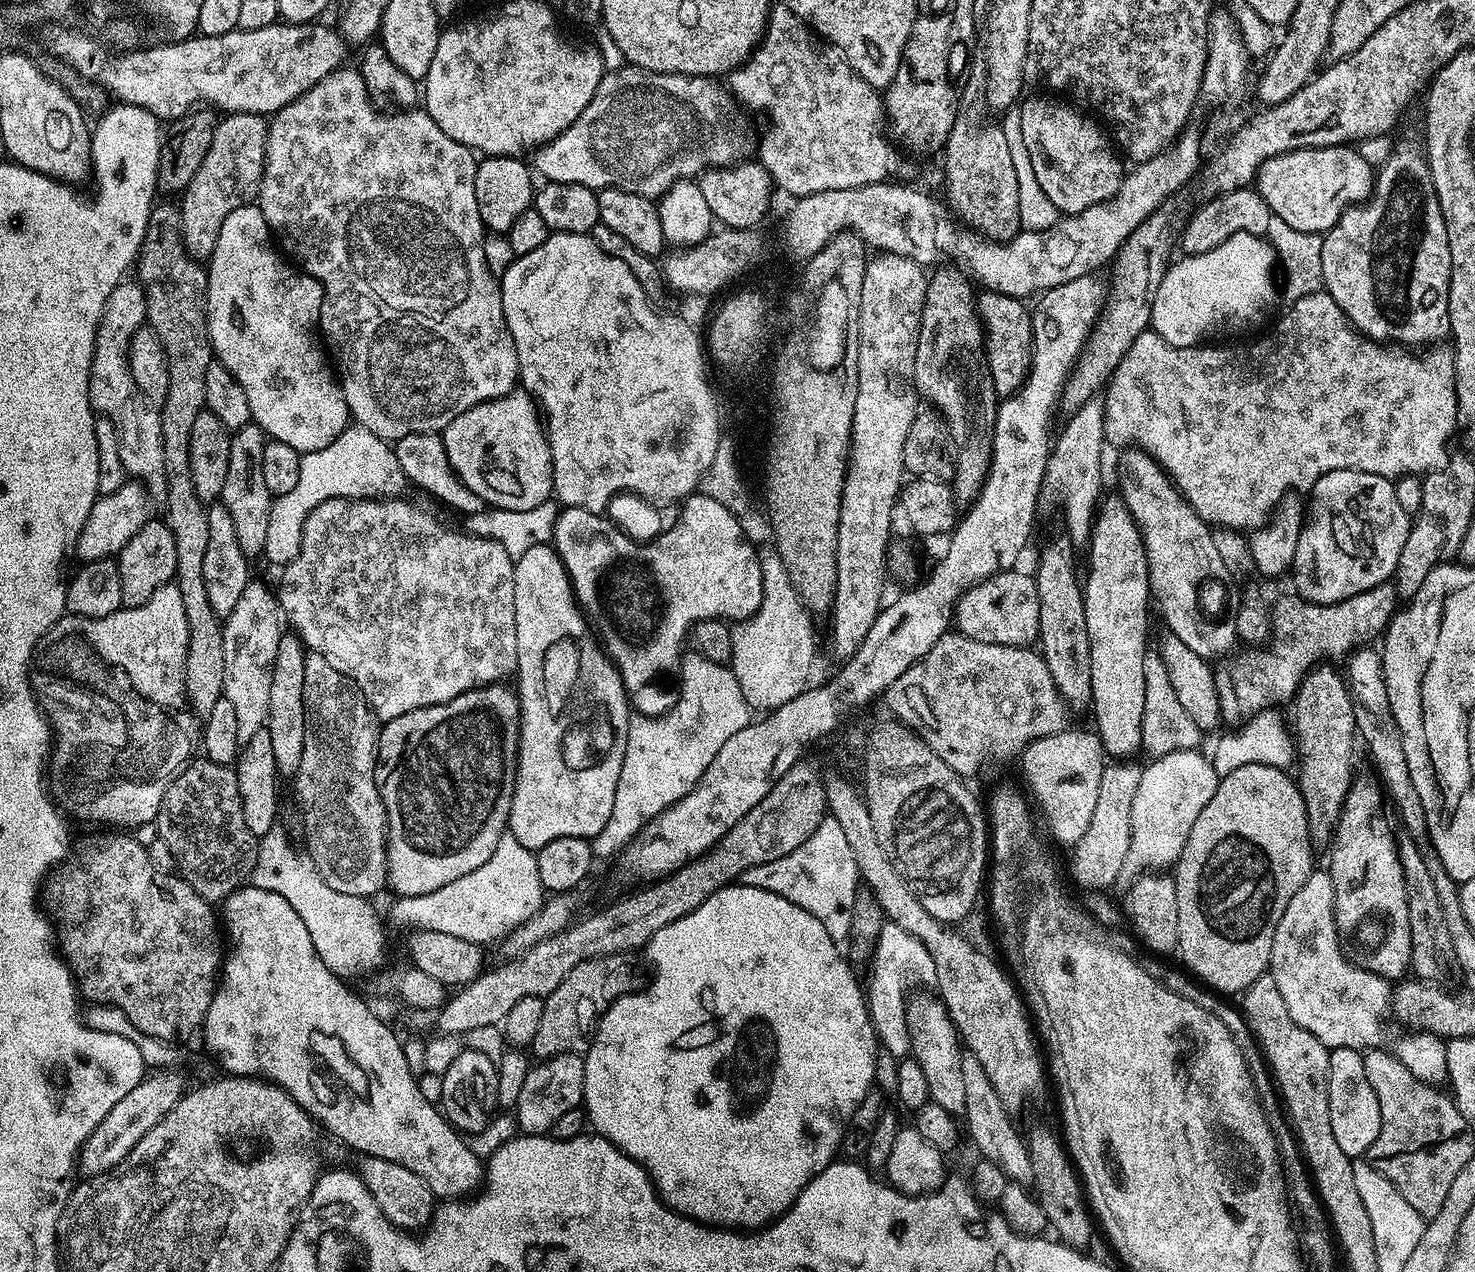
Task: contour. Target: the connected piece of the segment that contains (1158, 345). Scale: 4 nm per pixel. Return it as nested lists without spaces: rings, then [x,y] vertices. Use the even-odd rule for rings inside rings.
[[[1319,290],[1319,291],[1317,291],[1317,292],[1314,292],[1314,293],[1310,293],[1310,294],[1306,294],[1306,296],[1305,296],[1305,297],[1304,297],[1304,298],[1302,298],[1302,299],[1301,299],[1301,300],[1298,300],[1298,301],[1294,301],[1294,302],[1292,302],[1292,303],[1291,303],[1291,304],[1290,304],[1290,307],[1289,307],[1289,308],[1288,308],[1288,309],[1290,309],[1290,310],[1289,310],[1289,312],[1288,312],[1288,313],[1286,313],[1286,314],[1285,314],[1285,316],[1284,316],[1284,317],[1282,317],[1282,318],[1281,318],[1281,320],[1280,320],[1280,321],[1278,321],[1278,322],[1277,322],[1277,324],[1276,324],[1276,329],[1274,329],[1274,330],[1273,330],[1273,332],[1272,332],[1272,333],[1270,333],[1270,334],[1269,334],[1269,336],[1264,336],[1264,337],[1262,337],[1262,338],[1261,338],[1261,340],[1256,340],[1256,341],[1254,341],[1254,342],[1253,342],[1253,344],[1236,344],[1236,345],[1234,345],[1234,346],[1233,346],[1233,348],[1208,348],[1208,347],[1212,347],[1212,346],[1197,346],[1197,347],[1194,347],[1194,348],[1179,348],[1179,347],[1178,347],[1178,346],[1170,346],[1170,342],[1166,342],[1166,341],[1165,341],[1165,340],[1164,340],[1164,339],[1163,339],[1163,338],[1162,338],[1162,337],[1160,337],[1160,336],[1159,336],[1159,335],[1158,335],[1158,333],[1156,333],[1156,332],[1154,332],[1154,331],[1151,331],[1151,330],[1149,330],[1149,331],[1147,331],[1147,332],[1143,332],[1143,333],[1142,333],[1142,334],[1138,334],[1138,338],[1134,338],[1134,342],[1133,342],[1133,343],[1132,343],[1132,345],[1131,345],[1131,346],[1130,346],[1130,350],[1129,350],[1129,351],[1128,351],[1128,352],[1127,352],[1127,353],[1126,353],[1126,354],[1125,354],[1125,356],[1124,356],[1124,357],[1123,357],[1123,358],[1122,358],[1122,362],[1118,362],[1118,366],[1117,366],[1117,367],[1116,367],[1116,369],[1115,369],[1115,370],[1114,370],[1114,371],[1113,371],[1113,372],[1112,372],[1112,375],[1111,375],[1111,377],[1110,377],[1110,379],[1109,379],[1109,380],[1108,380],[1108,382],[1107,382],[1107,384],[1106,384],[1106,387],[1105,387],[1105,388],[1104,388],[1104,389],[1103,389],[1103,392],[1102,392],[1102,399],[1103,399],[1103,401],[1104,401],[1104,438],[1105,438],[1105,441],[1107,441],[1107,443],[1108,443],[1108,444],[1109,444],[1109,445],[1112,445],[1112,444],[1117,444],[1117,446],[1118,446],[1118,447],[1120,447],[1120,450],[1124,450],[1124,449],[1127,449],[1127,448],[1128,448],[1128,447],[1129,447],[1129,445],[1132,445],[1132,446],[1135,446],[1135,447],[1136,447],[1136,448],[1137,448],[1137,449],[1139,449],[1139,451],[1142,451],[1142,452],[1147,452],[1147,453],[1148,453],[1148,455],[1149,455],[1149,456],[1153,456],[1153,458],[1154,458],[1154,459],[1155,459],[1155,460],[1156,460],[1156,463],[1157,463],[1157,464],[1159,464],[1159,465],[1160,465],[1160,467],[1161,467],[1161,468],[1163,468],[1163,469],[1164,469],[1164,471],[1165,471],[1165,472],[1167,472],[1167,473],[1168,473],[1168,478],[1169,478],[1169,480],[1171,480],[1171,481],[1172,481],[1172,483],[1173,483],[1173,485],[1174,485],[1174,487],[1175,487],[1175,488],[1176,488],[1176,489],[1177,489],[1177,490],[1178,490],[1178,491],[1179,491],[1179,492],[1181,492],[1181,494],[1183,494],[1183,495],[1184,495],[1184,500],[1185,500],[1185,501],[1186,501],[1186,502],[1187,502],[1187,503],[1188,503],[1188,505],[1190,505],[1190,506],[1191,506],[1191,507],[1192,507],[1192,509],[1193,509],[1193,510],[1194,510],[1194,511],[1195,511],[1195,512],[1197,512],[1197,513],[1198,513],[1198,514],[1199,514],[1199,516],[1200,516],[1200,517],[1201,517],[1201,518],[1202,518],[1202,519],[1203,519],[1203,520],[1204,520],[1204,523],[1205,523],[1205,524],[1207,524],[1207,525],[1209,525],[1209,526],[1217,526],[1217,525],[1216,525],[1216,524],[1221,524],[1221,526],[1222,526],[1222,527],[1224,527],[1224,528],[1248,528],[1248,529],[1247,529],[1247,530],[1255,530],[1255,529],[1257,529],[1257,528],[1263,528],[1263,527],[1265,527],[1265,525],[1267,525],[1267,523],[1268,523],[1268,521],[1269,521],[1269,519],[1270,519],[1270,517],[1271,517],[1271,516],[1272,516],[1272,514],[1273,514],[1273,513],[1274,513],[1274,512],[1275,512],[1275,511],[1276,511],[1276,509],[1277,509],[1277,507],[1278,507],[1278,505],[1279,505],[1279,503],[1280,503],[1280,501],[1281,501],[1281,500],[1283,500],[1283,499],[1284,499],[1284,497],[1285,497],[1285,496],[1287,496],[1287,495],[1289,495],[1289,493],[1291,493],[1291,492],[1292,492],[1292,491],[1293,491],[1293,490],[1300,490],[1300,489],[1296,489],[1296,488],[1304,488],[1304,490],[1308,490],[1308,489],[1311,489],[1311,487],[1312,487],[1312,485],[1313,485],[1313,484],[1315,484],[1315,483],[1316,483],[1316,480],[1317,480],[1317,479],[1318,479],[1318,478],[1322,478],[1322,477],[1323,477],[1323,476],[1325,476],[1325,475],[1326,475],[1326,474],[1330,474],[1330,473],[1331,473],[1331,472],[1333,472],[1333,471],[1334,471],[1334,470],[1358,470],[1358,471],[1359,471],[1359,472],[1365,472],[1365,473],[1366,473],[1366,474],[1378,474],[1378,475],[1379,475],[1379,476],[1386,476],[1386,477],[1389,477],[1389,478],[1395,478],[1395,477],[1398,477],[1398,476],[1418,476],[1418,477],[1423,477],[1423,476],[1424,476],[1424,475],[1425,475],[1425,474],[1427,474],[1427,473],[1429,473],[1429,472],[1437,472],[1437,471],[1438,471],[1438,469],[1439,469],[1439,468],[1445,468],[1445,466],[1446,466],[1446,465],[1448,465],[1448,462],[1449,462],[1449,459],[1450,459],[1450,451],[1449,451],[1449,452],[1448,452],[1448,439],[1450,439],[1450,438],[1451,438],[1451,436],[1452,436],[1452,431],[1454,431],[1454,430],[1455,430],[1455,428],[1456,428],[1456,431],[1457,431],[1457,428],[1458,428],[1458,417],[1457,417],[1457,414],[1456,414],[1456,391],[1455,391],[1455,390],[1454,390],[1454,354],[1453,354],[1453,353],[1452,353],[1452,350],[1451,350],[1451,347],[1448,347],[1448,346],[1432,346],[1432,347],[1429,347],[1429,348],[1428,348],[1428,349],[1427,349],[1427,351],[1425,351],[1425,352],[1428,352],[1428,353],[1426,353],[1426,354],[1425,354],[1425,356],[1424,356],[1424,357],[1420,357],[1420,356],[1415,356],[1415,354],[1414,354],[1414,353],[1412,353],[1412,352],[1415,352],[1415,351],[1412,351],[1412,350],[1409,350],[1409,349],[1408,349],[1408,348],[1407,348],[1407,347],[1404,347],[1404,346],[1385,346],[1385,345],[1384,345],[1384,344],[1383,344],[1383,343],[1380,343],[1380,342],[1377,342],[1377,341],[1374,341],[1374,340],[1369,340],[1369,339],[1368,339],[1368,337],[1366,337],[1366,336],[1363,336],[1363,335],[1362,335],[1362,333],[1360,333],[1360,332],[1358,332],[1358,331],[1356,331],[1356,329],[1355,329],[1355,328],[1353,328],[1353,327],[1352,327],[1352,324],[1351,324],[1351,323],[1350,323],[1350,321],[1349,321],[1349,320],[1348,320],[1348,319],[1346,319],[1346,318],[1345,318],[1345,317],[1344,317],[1344,315],[1343,315],[1343,314],[1342,314],[1342,310],[1341,310],[1341,309],[1340,309],[1340,307],[1339,307],[1339,306],[1338,306],[1338,302],[1334,302],[1334,298],[1330,298],[1330,294],[1329,294],[1329,293],[1328,293],[1328,292],[1325,292],[1325,291],[1323,291],[1323,290]]]

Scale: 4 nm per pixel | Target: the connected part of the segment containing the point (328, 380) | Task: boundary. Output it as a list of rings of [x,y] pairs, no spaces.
[[[255,203],[244,204],[238,210],[234,210],[234,214],[227,216],[226,222],[222,222],[220,241],[212,251],[206,267],[208,269],[208,337],[212,343],[212,351],[215,359],[224,364],[226,370],[230,370],[230,374],[234,374],[234,378],[238,378],[238,386],[242,386],[242,390],[246,390],[246,402],[250,402],[250,414],[255,424],[263,430],[265,436],[278,442],[286,442],[286,446],[294,446],[294,450],[298,450],[302,454],[322,450],[322,446],[330,446],[330,442],[334,442],[334,438],[338,438],[338,434],[342,434],[344,429],[349,427],[350,413],[344,392],[340,388],[337,373],[333,371],[326,359],[326,348],[322,343],[321,333],[318,331],[322,298],[324,297],[320,283],[307,272],[293,266],[281,255],[274,243],[274,237],[266,218]]]

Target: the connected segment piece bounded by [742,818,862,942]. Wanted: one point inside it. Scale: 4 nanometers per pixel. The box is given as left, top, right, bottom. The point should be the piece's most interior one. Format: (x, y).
(821, 876)

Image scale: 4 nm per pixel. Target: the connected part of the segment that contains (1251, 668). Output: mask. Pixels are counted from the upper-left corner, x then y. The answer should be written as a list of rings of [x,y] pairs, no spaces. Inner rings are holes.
[[[1389,582],[1386,584],[1379,584],[1378,586],[1374,586],[1370,590],[1362,590],[1362,594],[1354,594],[1350,598],[1346,598],[1342,602],[1338,602],[1337,604],[1310,604],[1307,600],[1301,600],[1299,595],[1291,594],[1292,596],[1284,596],[1281,598],[1277,604],[1274,604],[1274,607],[1270,612],[1270,643],[1267,646],[1253,647],[1251,650],[1246,650],[1250,652],[1244,652],[1240,657],[1237,658],[1236,661],[1232,664],[1232,669],[1228,672],[1228,677],[1223,677],[1222,683],[1219,685],[1219,692],[1221,699],[1232,700],[1232,704],[1237,708],[1238,711],[1244,715],[1244,718],[1251,718],[1256,715],[1258,712],[1262,712],[1268,709],[1271,709],[1273,706],[1280,706],[1276,704],[1280,704],[1285,700],[1285,702],[1291,701],[1293,697],[1295,697],[1296,691],[1298,690],[1298,686],[1304,680],[1304,676],[1311,668],[1316,667],[1317,664],[1321,662],[1337,662],[1336,660],[1343,661],[1345,657],[1349,655],[1353,650],[1367,645],[1369,642],[1372,642],[1372,639],[1379,637],[1381,633],[1385,631],[1388,627],[1389,621],[1398,611],[1398,597],[1396,594],[1396,586],[1395,583]]]

